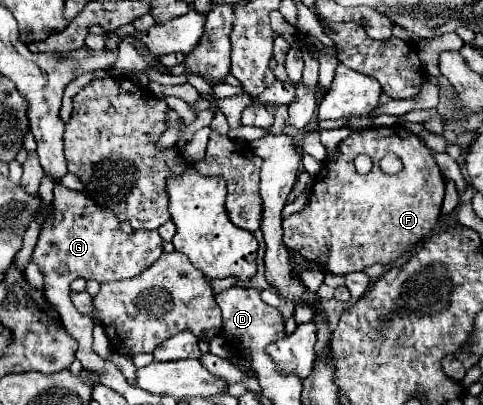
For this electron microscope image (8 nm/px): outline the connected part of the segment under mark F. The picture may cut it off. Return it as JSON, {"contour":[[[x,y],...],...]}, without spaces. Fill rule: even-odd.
{"contour":[[[402,125],[394,127],[370,127],[370,129],[356,129],[350,137],[346,137],[340,143],[340,155],[324,163],[324,169],[318,173],[316,183],[312,187],[312,197],[310,203],[300,211],[290,215],[288,219],[282,221],[284,229],[284,243],[290,249],[298,249],[302,255],[306,255],[310,261],[322,257],[322,249],[328,247],[330,253],[324,259],[324,269],[334,271],[334,273],[354,273],[354,271],[364,271],[366,267],[374,263],[384,263],[390,265],[394,263],[408,247],[420,243],[424,237],[428,237],[438,223],[440,209],[442,209],[442,199],[444,199],[444,175],[440,167],[436,165],[432,149],[428,149],[422,139],[410,131],[406,131]],[[358,153],[366,153],[372,157],[372,169],[366,175],[356,173],[354,169],[354,157]],[[388,153],[396,153],[404,167],[396,175],[386,175],[378,163],[380,159]]]}

